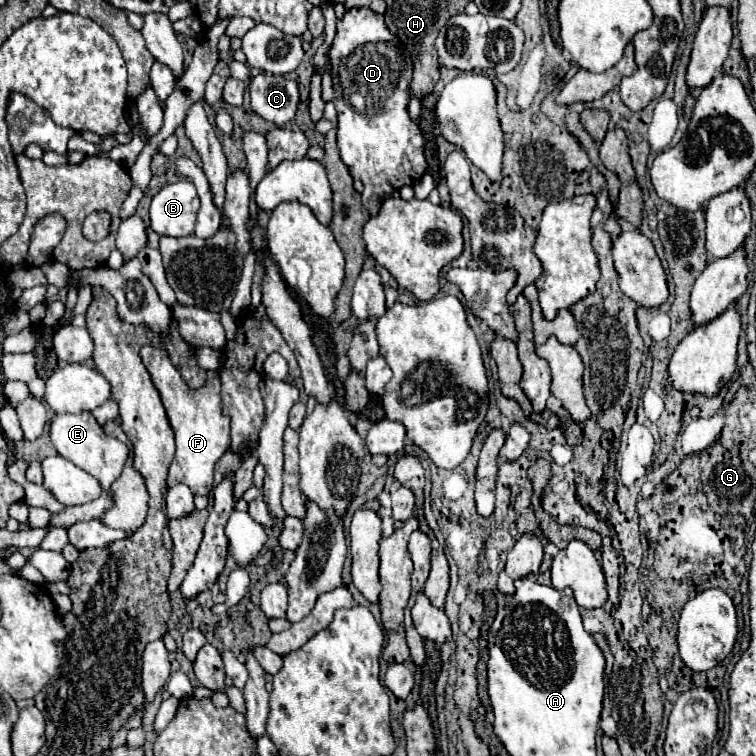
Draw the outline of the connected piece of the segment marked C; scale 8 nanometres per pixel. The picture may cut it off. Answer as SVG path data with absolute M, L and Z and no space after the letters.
M257 74L251 82L251 108L261 118L281 126L293 120L299 104L299 86L285 76Z

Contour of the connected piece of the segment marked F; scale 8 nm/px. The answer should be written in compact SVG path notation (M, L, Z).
M143 344L141 358L155 382L155 388L161 394L169 424L171 424L171 428L175 432L175 440L177 440L177 452L175 452L175 458L169 468L167 484L175 486L175 484L183 482L193 490L193 494L207 496L213 486L213 466L227 452L229 442L231 442L229 420L227 420L227 416L223 416L219 374L215 374L211 380L207 380L205 386L191 390L191 388L187 388L183 376L179 376L179 370L171 364L171 360L163 348L153 346L153 344Z

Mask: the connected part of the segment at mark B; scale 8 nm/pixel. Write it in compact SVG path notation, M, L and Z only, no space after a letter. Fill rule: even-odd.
M189 180L161 188L151 200L151 228L161 236L189 236L199 210L197 190Z

